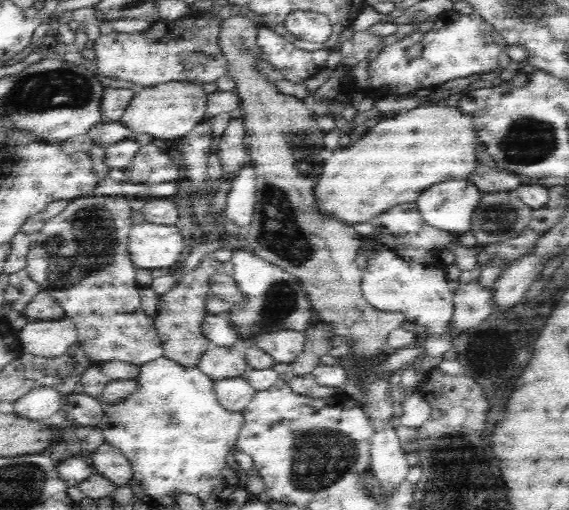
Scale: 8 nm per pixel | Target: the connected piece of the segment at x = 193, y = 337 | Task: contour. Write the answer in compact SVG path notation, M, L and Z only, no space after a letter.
M205 254L200 257L192 272L182 276L175 286L163 295L158 295L158 312L154 319L156 335L162 341L163 356L184 367L196 367L200 356L208 350L209 340L204 336L202 325L208 315L206 302L214 297L211 287L212 277L225 272L227 265L212 257L212 254Z

